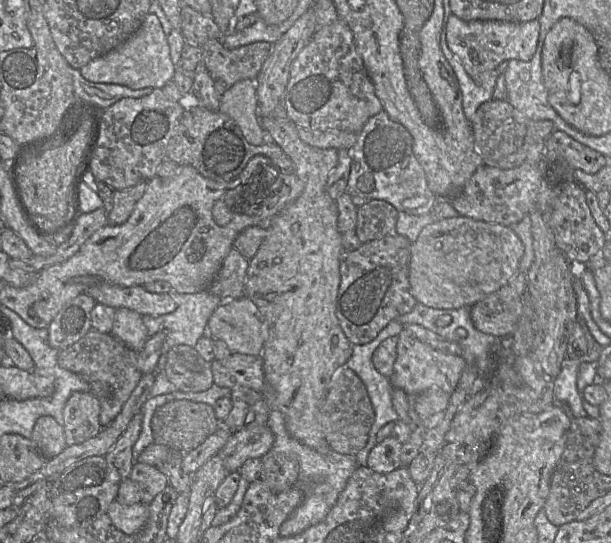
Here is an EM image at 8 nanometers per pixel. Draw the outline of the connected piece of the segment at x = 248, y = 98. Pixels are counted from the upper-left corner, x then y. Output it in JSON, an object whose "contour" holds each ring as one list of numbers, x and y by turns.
{"contour":[[241,80,234,84,220,96,219,110,236,122,251,145,260,146,270,141,261,126,255,81]]}

